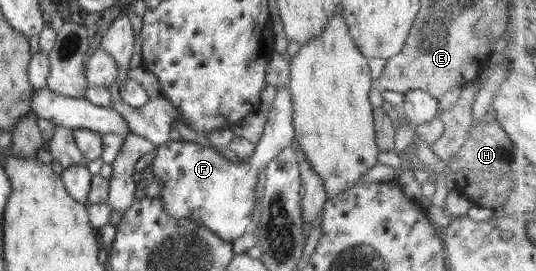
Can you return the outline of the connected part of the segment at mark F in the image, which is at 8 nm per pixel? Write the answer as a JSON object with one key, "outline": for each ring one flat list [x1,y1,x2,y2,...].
{"outline":[[287,86,277,88,275,100,267,106,268,120,264,132,256,144,253,154,236,164,226,158,223,152,217,152,217,148,209,148,192,141,171,141,169,144,158,146,157,155,152,161,153,180,163,181,163,190,159,194,159,200,164,201,164,210,173,217,185,217,199,225,211,229,225,241,234,242,236,238,243,236,244,232,252,228,253,211,256,208,255,186,259,182,261,172,281,150,294,142,295,130,293,128,293,102,291,92]]}

